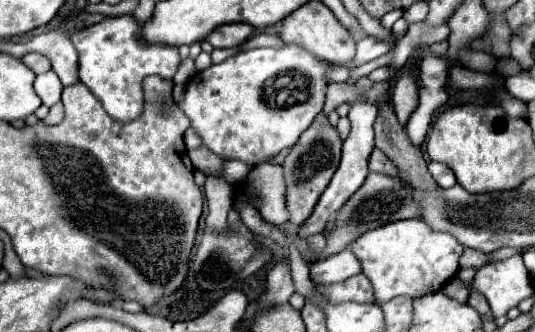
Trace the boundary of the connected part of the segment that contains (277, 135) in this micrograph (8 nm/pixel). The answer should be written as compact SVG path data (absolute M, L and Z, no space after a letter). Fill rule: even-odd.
M298 44L238 52L236 56L226 58L222 64L212 64L208 70L194 74L194 78L190 78L186 86L186 94L180 102L180 108L190 118L192 128L200 134L202 144L206 148L226 160L242 160L248 166L256 166L260 162L266 162L280 150L294 146L300 134L322 112L326 88L330 84L326 72L330 68L334 68L334 64L314 58Z

